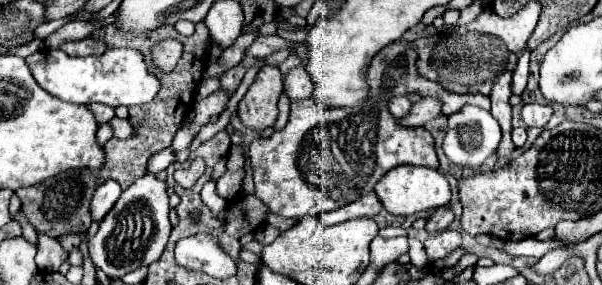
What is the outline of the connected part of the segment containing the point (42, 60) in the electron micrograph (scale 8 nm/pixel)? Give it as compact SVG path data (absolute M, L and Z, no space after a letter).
M40 48L26 58L26 64L40 88L44 88L54 98L72 104L102 102L112 108L136 106L154 100L160 90L160 80L156 78L156 74L150 72L142 52L132 48L112 48L100 56L86 58L72 58L62 50Z

